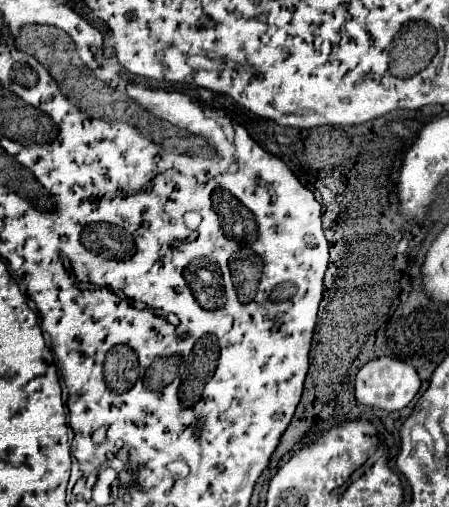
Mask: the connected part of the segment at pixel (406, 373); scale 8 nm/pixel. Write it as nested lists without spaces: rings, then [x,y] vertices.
[[[373,358],[359,372],[355,380],[355,396],[365,406],[375,406],[387,412],[395,412],[405,408],[419,392],[421,378],[417,370],[409,362],[401,362],[397,358]]]

